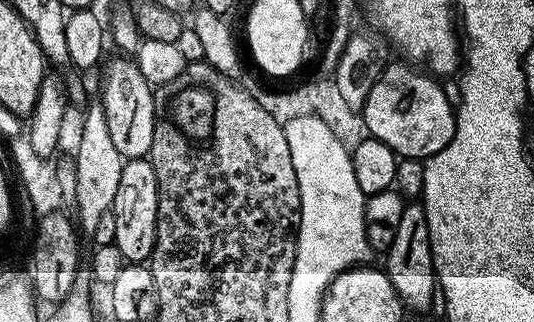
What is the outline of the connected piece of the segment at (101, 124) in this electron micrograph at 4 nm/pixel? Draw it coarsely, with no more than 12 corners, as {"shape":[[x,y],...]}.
{"shape":[[101,101],[85,107],[76,222],[93,236],[113,211],[124,161]]}

